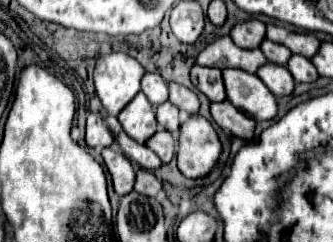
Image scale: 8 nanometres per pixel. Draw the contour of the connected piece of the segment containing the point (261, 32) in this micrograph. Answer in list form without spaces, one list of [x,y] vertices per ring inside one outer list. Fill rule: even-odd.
[[[256,19],[246,21],[246,23],[238,23],[230,31],[230,37],[242,49],[256,49],[266,39],[266,25],[262,21],[256,21]]]

